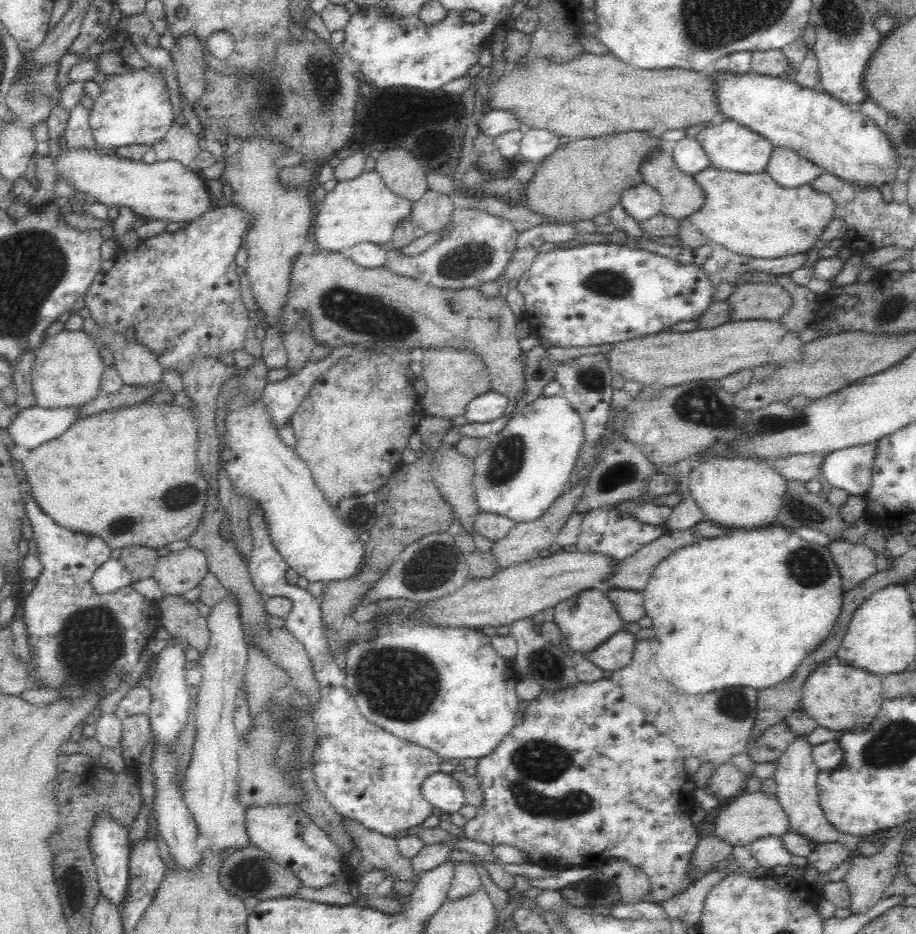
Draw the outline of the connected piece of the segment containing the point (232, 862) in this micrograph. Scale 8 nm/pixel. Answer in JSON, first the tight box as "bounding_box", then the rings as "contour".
{"bounding_box":[219,844,301,901],"contour":[[[252,844],[226,856],[219,870],[219,879],[226,890],[241,899],[254,896],[260,901],[274,897],[297,896],[298,889],[301,887],[301,880],[292,872],[292,869],[274,862],[267,852]]]}

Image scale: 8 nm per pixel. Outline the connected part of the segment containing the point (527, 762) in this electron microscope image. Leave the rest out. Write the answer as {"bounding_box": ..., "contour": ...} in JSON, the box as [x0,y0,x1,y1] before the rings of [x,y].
{"bounding_box":[463,680,699,904],"contour":[[[598,680],[592,684],[582,684],[579,681],[576,686],[555,692],[544,690],[536,700],[527,705],[524,713],[520,715],[520,721],[512,728],[509,735],[488,756],[482,756],[477,760],[475,767],[476,780],[480,783],[483,793],[481,804],[476,807],[476,812],[470,820],[465,822],[463,834],[470,840],[477,840],[484,844],[507,844],[516,847],[528,855],[528,862],[541,865],[549,869],[563,869],[570,866],[594,866],[598,862],[609,859],[622,859],[641,869],[648,875],[651,884],[651,896],[654,902],[660,904],[670,896],[676,896],[688,889],[688,868],[692,864],[692,850],[699,841],[696,827],[690,821],[690,815],[697,807],[694,800],[696,784],[686,772],[684,757],[672,744],[668,736],[663,736],[642,715],[632,702],[623,698],[622,688],[612,680]]]}

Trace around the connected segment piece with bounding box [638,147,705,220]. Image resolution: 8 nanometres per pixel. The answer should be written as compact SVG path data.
M660 147L654 148L646 160L638 168L643 176L643 183L652 186L662 198L662 213L668 217L680 220L697 212L705 202L702 188L694 181L692 175L681 172L673 159L673 155L665 153Z

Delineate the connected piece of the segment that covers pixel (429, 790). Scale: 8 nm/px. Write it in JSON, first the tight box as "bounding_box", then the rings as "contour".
{"bounding_box":[421,770,465,815],"contour":[[[440,770],[422,782],[421,794],[432,808],[439,808],[449,815],[458,812],[458,808],[465,804],[460,783]]]}

